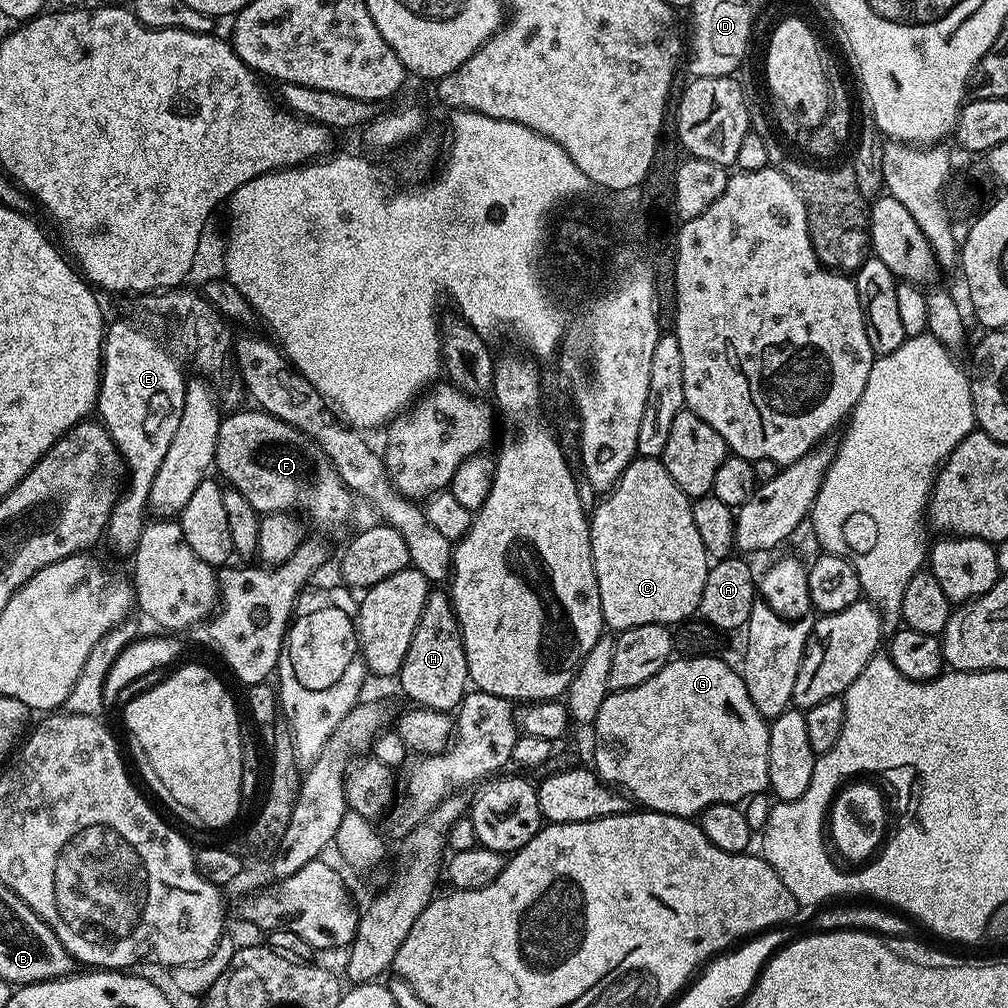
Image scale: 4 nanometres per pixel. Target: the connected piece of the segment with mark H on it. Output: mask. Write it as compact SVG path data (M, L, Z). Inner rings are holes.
M429 591L410 650L406 650L406 658L400 667L399 680L401 690L412 699L413 705L439 712L451 713L459 708L465 692L469 691L466 650L462 646L462 634L447 591Z

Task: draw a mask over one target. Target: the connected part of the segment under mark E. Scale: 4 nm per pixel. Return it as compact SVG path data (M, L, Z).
M122 320L107 325L103 340L103 354L101 356L101 373L100 373L100 386L99 386L99 398L97 400L97 413L101 414L102 423L112 436L112 440L116 444L116 449L121 455L121 459L125 464L125 467L130 470L130 482L125 485L123 492L117 497L116 504L111 510L111 516L108 519L108 524L105 528L104 543L106 542L107 548L116 556L122 558L128 556L133 557L137 550L138 542L141 541L142 530L146 523L146 517L144 514L148 512L148 498L150 494L150 486L153 485L154 475L157 473L158 467L161 466L163 458L166 456L166 452L170 448L170 441L174 438L174 433L178 428L178 420L181 418L182 406L185 404L185 386L187 384L186 375L184 376L179 364L176 362L177 357L155 336L145 329L140 330L138 327L124 322Z

